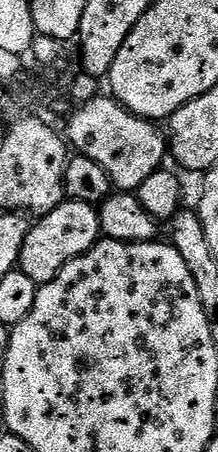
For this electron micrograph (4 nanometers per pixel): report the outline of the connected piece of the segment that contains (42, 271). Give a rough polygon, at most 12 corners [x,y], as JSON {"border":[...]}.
{"border":[[60,203],[30,226],[19,269],[49,283],[102,238],[91,203]]}

